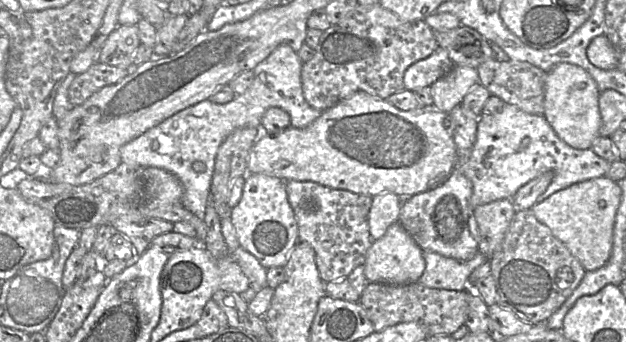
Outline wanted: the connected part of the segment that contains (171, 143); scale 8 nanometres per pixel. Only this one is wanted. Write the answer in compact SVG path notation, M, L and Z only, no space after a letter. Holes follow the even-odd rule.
M285 43L280 44L253 69L254 80L244 93L224 104L207 99L177 112L121 146L121 161L142 168L161 168L174 174L184 188L183 205L203 220L209 203L216 154L232 132L246 127L261 128L261 119L270 107L285 110L290 115L290 126L299 129L310 125L323 112L311 107L304 98L302 64L297 52ZM196 161L204 163L204 171L196 172L193 169L192 165Z

